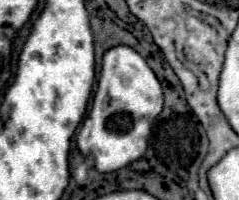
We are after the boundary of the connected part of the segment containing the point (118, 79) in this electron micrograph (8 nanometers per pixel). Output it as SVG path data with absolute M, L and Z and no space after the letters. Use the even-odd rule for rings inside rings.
M113 46L103 54L97 92L87 118L77 134L77 148L95 162L99 172L113 172L141 158L155 118L163 110L161 82L149 64L129 46Z

